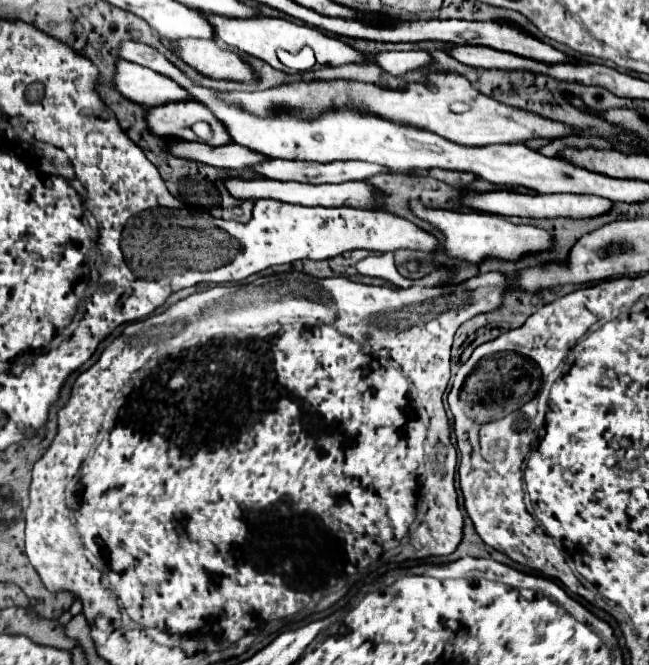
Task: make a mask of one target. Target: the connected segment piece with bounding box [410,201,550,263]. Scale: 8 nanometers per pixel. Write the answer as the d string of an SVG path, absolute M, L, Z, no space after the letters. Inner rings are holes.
M410 201L410 207L414 209L414 213L418 217L426 219L428 223L432 223L440 231L444 231L444 235L446 235L446 251L452 257L466 259L470 263L480 263L488 255L516 261L522 253L544 251L544 249L550 247L550 235L544 229L538 229L538 227L532 227L532 225L514 225L514 223L506 221L500 215L490 215L490 217L482 217L478 213L460 215L460 213L454 213L454 211L448 211L448 209L424 207L418 201Z

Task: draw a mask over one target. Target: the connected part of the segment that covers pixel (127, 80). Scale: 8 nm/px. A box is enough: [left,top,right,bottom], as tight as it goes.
[114,59,188,105]

